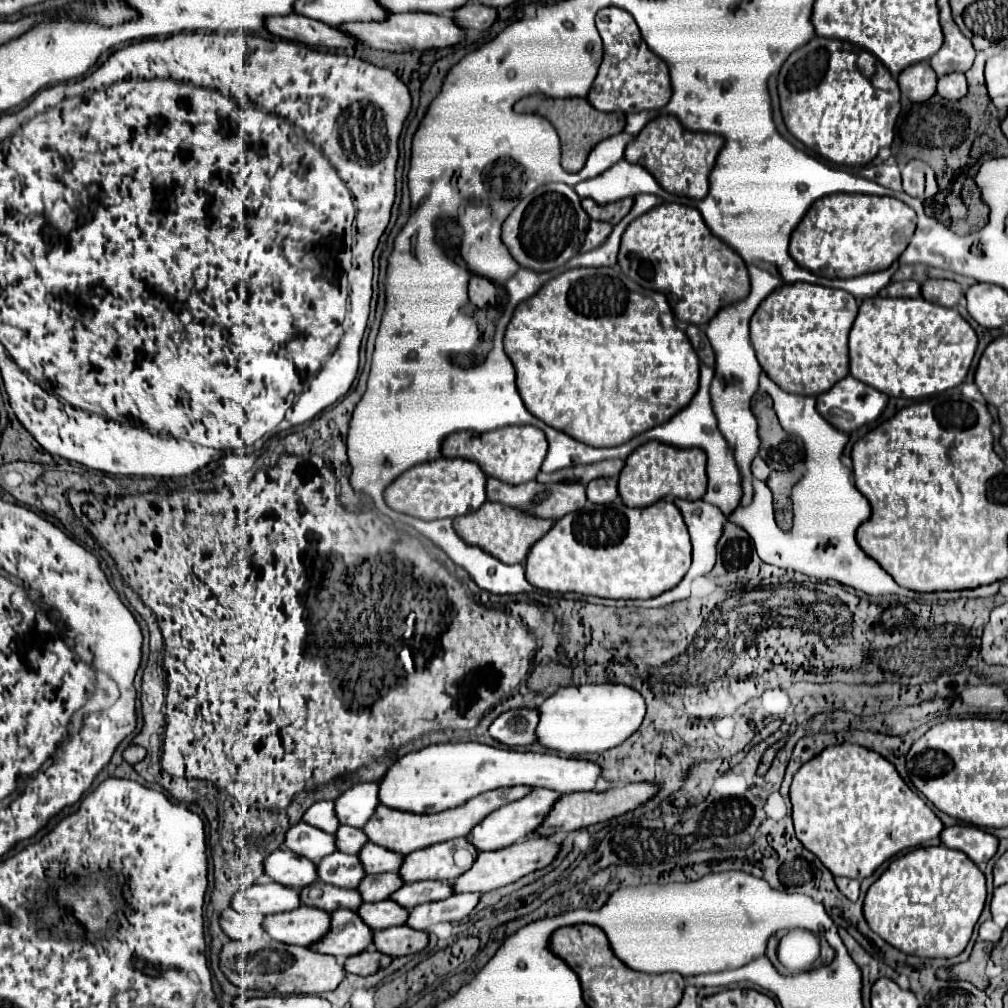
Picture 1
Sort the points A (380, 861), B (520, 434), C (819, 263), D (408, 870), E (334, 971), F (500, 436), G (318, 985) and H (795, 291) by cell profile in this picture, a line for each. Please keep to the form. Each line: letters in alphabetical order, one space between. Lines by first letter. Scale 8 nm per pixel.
A
B F
C
D
E G
H

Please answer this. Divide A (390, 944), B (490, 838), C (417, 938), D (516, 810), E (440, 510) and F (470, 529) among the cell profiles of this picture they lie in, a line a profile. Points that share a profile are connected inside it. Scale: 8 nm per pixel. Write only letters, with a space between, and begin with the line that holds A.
A C
B D
E
F

